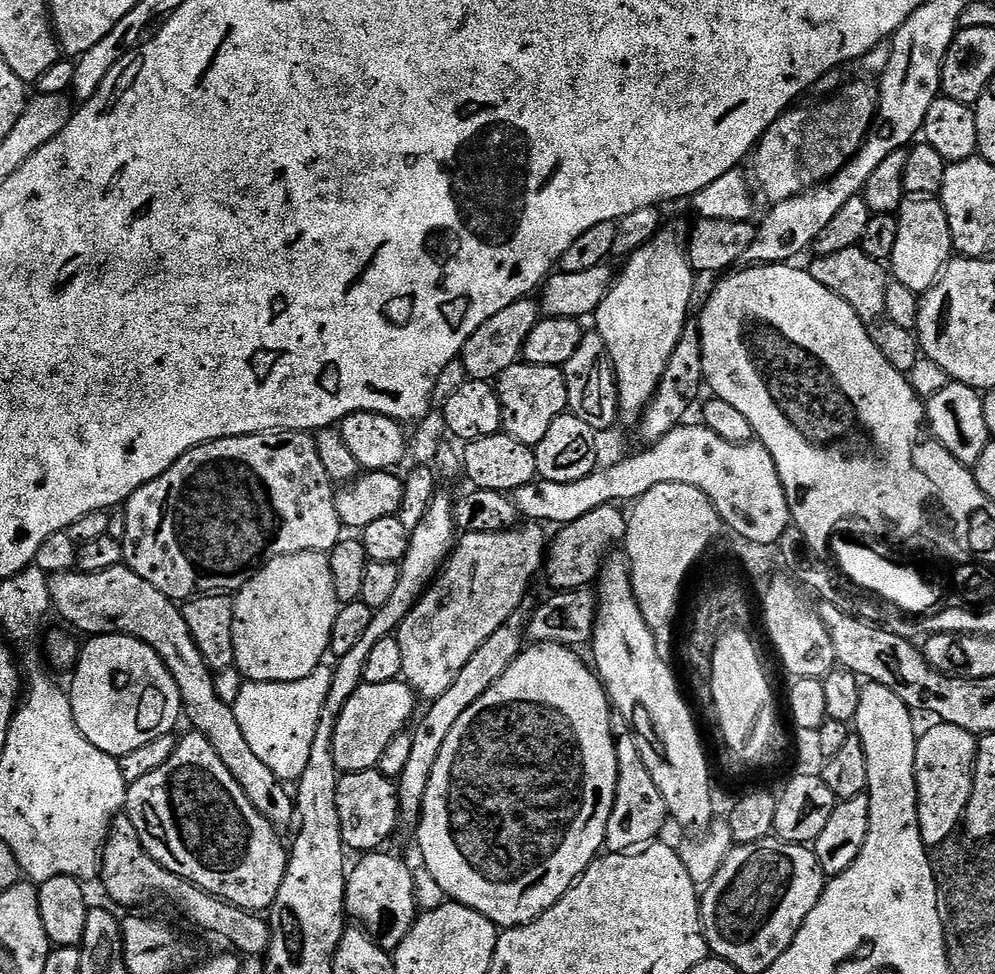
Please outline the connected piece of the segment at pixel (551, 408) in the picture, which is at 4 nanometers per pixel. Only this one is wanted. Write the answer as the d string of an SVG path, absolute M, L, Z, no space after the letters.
M517 362L511 364L494 384L498 402L502 406L502 432L510 438L518 438L526 446L535 449L546 438L554 418L568 412L568 395L563 368L534 366Z

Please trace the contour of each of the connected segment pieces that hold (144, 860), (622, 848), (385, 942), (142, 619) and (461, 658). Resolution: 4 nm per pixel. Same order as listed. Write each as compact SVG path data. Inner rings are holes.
M127 814L116 816L110 826L104 851L100 854L98 880L99 883L104 883L104 888L114 903L128 908L124 910L135 909L132 908L135 904L144 904L155 896L165 896L168 900L177 900L180 903L185 918L194 927L201 928L202 931L209 932L210 935L217 936L228 944L233 944L228 946L237 953L245 957L246 955L263 957L268 951L272 930L269 921L263 915L234 906L166 870L142 846L142 838L138 838L138 830L134 830L134 822L130 822Z
M621 731L616 737L616 753L618 754L618 790L614 798L614 810L610 810L610 822L606 826L604 848L612 854L627 854L633 850L643 849L653 843L656 836L664 828L664 823L669 823L670 817L666 798L662 798L662 790L654 786L654 778L650 778L650 770L646 770L646 762L642 762L642 754L636 745L636 738L631 731Z
M377 850L375 852L365 852L359 857L356 865L351 865L344 881L344 906L349 917L352 916L357 925L363 927L364 931L372 937L377 946L389 954L395 953L397 946L410 934L412 923L416 920L418 909L416 906L416 895L414 894L414 872L408 869L408 864L404 860L399 860L396 856L391 856L388 850Z
M124 564L114 566L110 570L98 570L97 572L77 572L75 570L60 572L51 577L49 590L52 599L51 607L54 609L55 615L60 615L70 627L85 632L85 637L132 636L136 640L146 642L146 646L154 649L164 660L164 665L168 667L178 686L182 712L186 720L192 723L191 727L195 731L202 733L206 742L210 742L210 746L214 746L214 754L218 754L218 758L222 758L222 766L226 766L226 770L230 770L230 774L234 774L234 782L238 782L238 786L242 786L242 790L246 794L246 798L250 798L254 810L258 810L258 814L262 814L268 819L272 823L272 827L277 830L284 830L291 820L293 823L297 819L294 796L289 785L285 781L279 780L274 774L274 770L270 770L270 766L264 765L254 754L254 750L250 750L250 745L246 743L246 737L238 727L238 718L234 718L232 705L222 702L222 698L218 698L216 676L208 667L206 658L202 658L202 650L198 650L198 646L194 642L194 634L190 634L190 626L186 626L186 618L177 601L162 594L162 590L150 586L150 582L146 582L146 578L138 578L138 574L134 574L134 570L130 570Z
M535 522L523 526L500 533L463 533L457 539L440 575L432 581L428 591L396 629L394 635L402 650L403 679L421 701L431 702L446 694L474 652L521 607L519 604L528 592L528 583L535 578L539 568L541 571L546 560L545 529Z

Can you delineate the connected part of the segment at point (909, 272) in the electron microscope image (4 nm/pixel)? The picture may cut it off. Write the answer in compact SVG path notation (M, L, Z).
M908 198L900 205L896 221L898 239L894 242L894 254L890 261L891 275L909 290L926 293L934 287L954 256L946 210L936 198Z

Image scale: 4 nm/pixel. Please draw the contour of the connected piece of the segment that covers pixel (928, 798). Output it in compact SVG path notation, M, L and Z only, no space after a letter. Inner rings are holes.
M933 723L933 728L928 728L919 733L916 741L916 801L918 802L918 826L922 834L924 847L934 850L938 845L953 839L961 827L964 811L970 802L972 783L974 782L973 768L976 766L976 749L978 740L975 735L962 726Z

